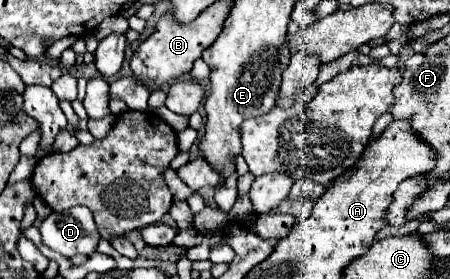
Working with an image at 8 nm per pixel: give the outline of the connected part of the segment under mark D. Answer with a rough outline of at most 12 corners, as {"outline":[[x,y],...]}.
{"outline":[[84,206],[52,212],[42,240],[62,256],[94,254],[100,234]]}

